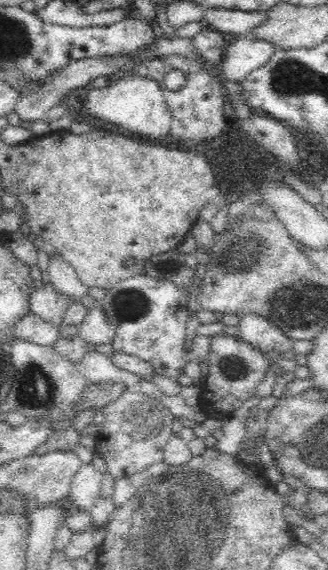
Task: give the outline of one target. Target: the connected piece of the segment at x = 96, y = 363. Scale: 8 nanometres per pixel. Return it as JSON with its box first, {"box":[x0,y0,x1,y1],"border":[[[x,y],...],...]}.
{"box":[75,351,143,390],"border":[[[89,351],[81,359],[79,365],[75,367],[85,377],[88,385],[106,382],[123,382],[131,390],[139,390],[138,385],[143,380],[139,375],[118,369],[111,362],[110,356],[102,355],[97,351]]]}

